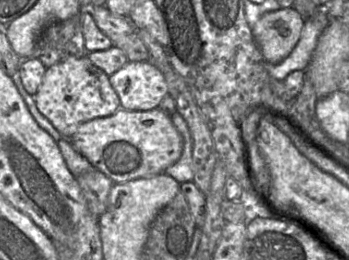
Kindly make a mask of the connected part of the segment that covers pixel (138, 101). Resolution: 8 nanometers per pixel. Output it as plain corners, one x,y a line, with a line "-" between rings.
128,61
109,75
109,82
120,100
120,108
147,111
158,108
168,94
161,71
148,61

